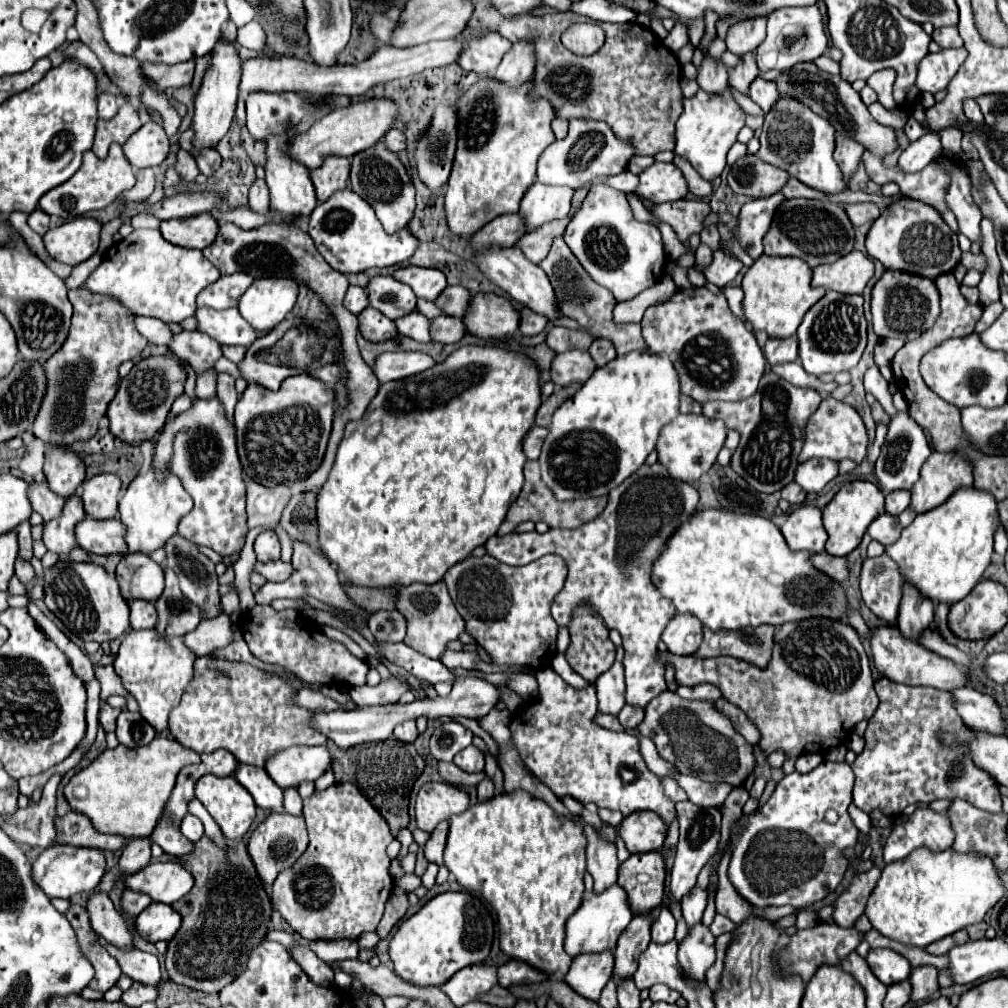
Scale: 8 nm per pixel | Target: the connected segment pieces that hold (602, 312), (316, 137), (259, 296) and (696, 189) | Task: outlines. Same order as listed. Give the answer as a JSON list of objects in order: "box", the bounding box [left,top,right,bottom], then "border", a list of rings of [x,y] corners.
[{"box":[538,237,646,355],"border":[[[558,237],[550,249],[550,253],[546,255],[546,259],[542,259],[538,263],[544,273],[548,275],[552,287],[554,287],[554,293],[556,293],[556,303],[558,303],[558,311],[564,315],[564,317],[570,317],[574,321],[578,321],[580,327],[588,329],[592,335],[596,337],[602,337],[602,339],[610,339],[618,351],[618,355],[626,355],[630,351],[646,351],[646,343],[640,335],[640,325],[636,323],[614,323],[612,321],[612,309],[616,305],[616,299],[614,295],[598,285],[588,273],[586,269],[578,263],[578,259],[572,255],[572,251],[568,249],[568,245],[564,243],[562,237]]]},{"box":[290,97,398,169],"border":[[[384,97],[350,103],[348,107],[342,107],[342,109],[332,109],[318,123],[314,123],[306,133],[300,133],[298,137],[294,137],[290,153],[308,169],[316,169],[328,155],[352,157],[372,147],[374,143],[378,143],[390,131],[396,115],[398,115],[398,107],[394,105],[394,101]]]},{"box":[240,277,298,333],"border":[[[262,277],[240,297],[240,315],[260,333],[268,333],[292,311],[298,297],[298,283],[292,277]]]},{"box":[674,155,712,199],"border":[[[676,155],[676,157],[674,157],[674,165],[682,169],[686,181],[688,181],[688,187],[690,187],[690,191],[692,191],[696,197],[704,199],[704,197],[708,197],[708,195],[712,193],[712,185],[710,185],[710,181],[702,179],[702,177],[696,173],[696,169],[690,165],[690,161],[686,161],[684,157]]]}]

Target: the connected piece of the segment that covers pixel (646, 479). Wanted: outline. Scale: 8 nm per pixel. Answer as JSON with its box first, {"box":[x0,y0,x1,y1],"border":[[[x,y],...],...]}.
{"box":[484,463,698,707],"border":[[[644,463],[636,473],[610,491],[608,505],[600,517],[578,529],[548,529],[542,535],[536,531],[508,533],[504,537],[494,535],[484,545],[486,555],[512,567],[528,565],[548,553],[560,555],[568,561],[568,577],[562,591],[554,597],[552,617],[560,627],[566,627],[574,607],[586,601],[602,615],[608,629],[620,631],[626,651],[624,697],[628,705],[638,707],[646,707],[650,699],[666,691],[664,663],[658,659],[658,643],[666,623],[676,615],[676,607],[652,585],[650,569],[672,533],[694,515],[698,503],[698,491],[678,479],[674,485],[670,473],[666,477],[660,465],[662,463]]]}

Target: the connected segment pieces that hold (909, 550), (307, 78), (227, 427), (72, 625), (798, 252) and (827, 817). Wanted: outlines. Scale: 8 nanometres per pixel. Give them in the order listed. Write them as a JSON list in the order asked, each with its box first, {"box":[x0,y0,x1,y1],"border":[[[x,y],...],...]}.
[{"box":[886,487,1000,605],"border":[[[962,487],[942,505],[930,509],[930,513],[916,515],[900,539],[886,547],[886,553],[898,563],[902,579],[912,583],[924,597],[930,597],[934,603],[954,605],[974,589],[990,565],[998,525],[1000,517],[992,493]]]},{"box":[240,37,462,95],"border":[[[460,37],[448,41],[430,41],[416,47],[398,49],[392,45],[382,45],[368,61],[360,61],[358,65],[332,65],[320,67],[316,63],[306,63],[296,57],[282,59],[248,59],[242,63],[242,81],[240,93],[252,93],[256,89],[264,91],[310,91],[310,93],[332,93],[332,95],[362,95],[366,89],[376,83],[388,83],[398,77],[408,77],[412,73],[420,73],[424,69],[440,67],[456,63],[456,57],[462,49]]]},{"box":[152,397,248,555],"border":[[[218,397],[210,399],[194,399],[192,407],[180,415],[176,415],[170,423],[178,423],[178,431],[172,441],[172,457],[164,463],[164,437],[166,425],[160,431],[154,447],[152,465],[156,479],[161,481],[167,467],[176,477],[180,477],[184,489],[190,493],[194,507],[188,515],[180,519],[178,535],[192,541],[194,545],[204,545],[214,549],[218,555],[234,555],[244,547],[244,539],[248,533],[248,517],[246,517],[246,487],[242,479],[242,467],[236,453],[236,429],[234,423],[226,417],[224,405]]]},{"box":[44,561,128,641],"border":[[[58,561],[50,569],[44,569],[44,603],[46,607],[82,641],[112,641],[118,639],[128,627],[128,603],[120,597],[118,581],[106,573],[102,565],[96,563],[72,563],[72,561]]]},{"box":[764,199,854,267],"border":[[[786,199],[764,237],[764,253],[778,257],[798,257],[810,267],[834,263],[854,249],[854,225],[850,223],[844,205],[820,199]]]},{"box":[728,761,860,909],"border":[[[824,761],[810,773],[802,775],[794,771],[792,775],[786,775],[758,811],[750,815],[740,815],[740,819],[734,821],[730,831],[732,855],[728,877],[734,889],[750,905],[792,905],[794,909],[804,909],[816,901],[822,901],[840,885],[848,869],[848,859],[842,855],[842,851],[854,847],[860,833],[848,815],[848,805],[852,803],[852,785],[854,773],[848,763]]]}]

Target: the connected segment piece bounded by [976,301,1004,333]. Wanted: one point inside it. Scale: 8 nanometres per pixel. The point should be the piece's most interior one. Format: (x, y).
(991, 312)

